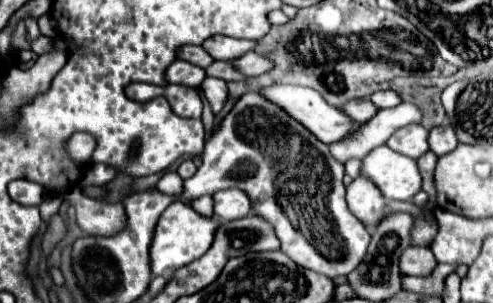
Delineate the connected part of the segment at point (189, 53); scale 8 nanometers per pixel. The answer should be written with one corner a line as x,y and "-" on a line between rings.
190,44
188,46
182,46
182,48
178,48
176,56
180,60
188,60
192,64
198,64
200,68
204,68
204,64
210,64
212,62
212,56
202,46
190,46

